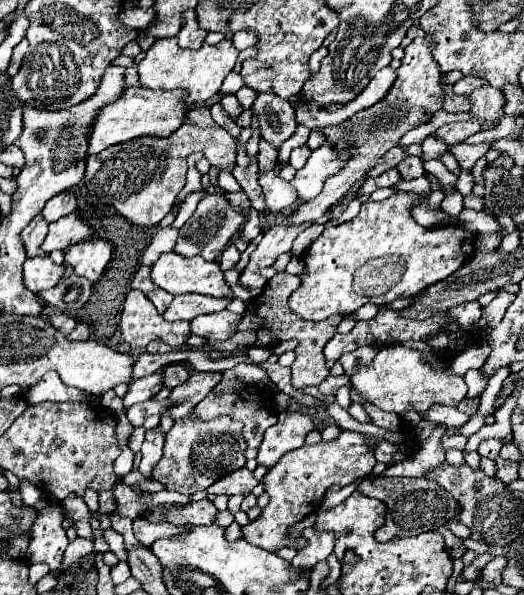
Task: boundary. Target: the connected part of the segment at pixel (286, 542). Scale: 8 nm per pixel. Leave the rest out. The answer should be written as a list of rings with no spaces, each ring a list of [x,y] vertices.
[[[343,429],[333,441],[319,441],[285,453],[263,477],[265,491],[269,493],[269,505],[255,521],[245,525],[245,541],[269,551],[279,551],[281,547],[293,547],[297,551],[303,549],[305,541],[291,541],[289,529],[309,513],[317,511],[323,501],[323,493],[331,485],[349,485],[359,477],[367,477],[373,467],[375,457],[373,449],[367,445],[367,437],[347,429]]]

